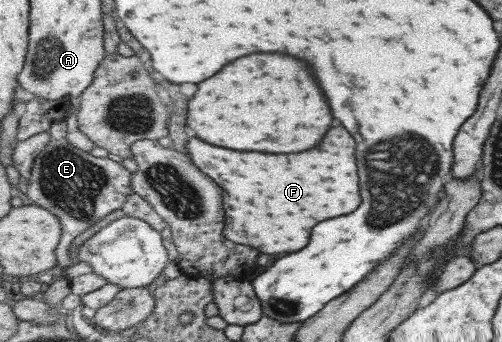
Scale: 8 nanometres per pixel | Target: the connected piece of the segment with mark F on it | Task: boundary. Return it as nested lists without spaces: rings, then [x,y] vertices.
[[[333,127],[327,133],[327,139],[313,147],[311,151],[303,151],[297,155],[265,155],[265,153],[243,153],[231,151],[225,147],[213,147],[197,137],[189,139],[186,149],[191,157],[207,175],[211,175],[227,193],[227,239],[259,249],[261,253],[277,255],[277,253],[295,253],[307,247],[311,239],[311,231],[317,223],[353,213],[363,203],[361,185],[359,185],[359,167],[355,157],[355,139],[345,127]]]

